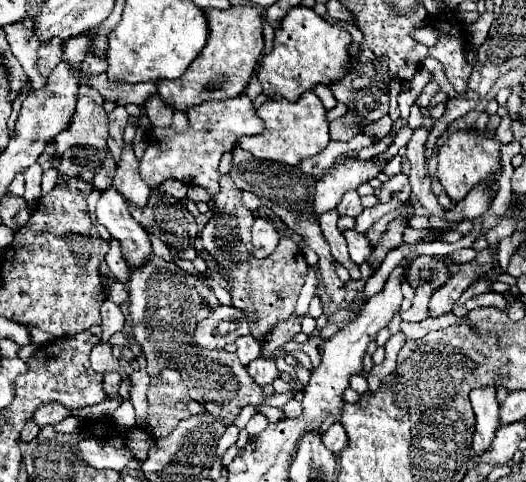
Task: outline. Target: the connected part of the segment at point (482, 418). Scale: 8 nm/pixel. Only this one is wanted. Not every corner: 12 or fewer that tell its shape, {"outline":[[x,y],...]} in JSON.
{"outline":[[495,388],[469,396],[477,418],[473,452],[481,456],[499,428]]}

